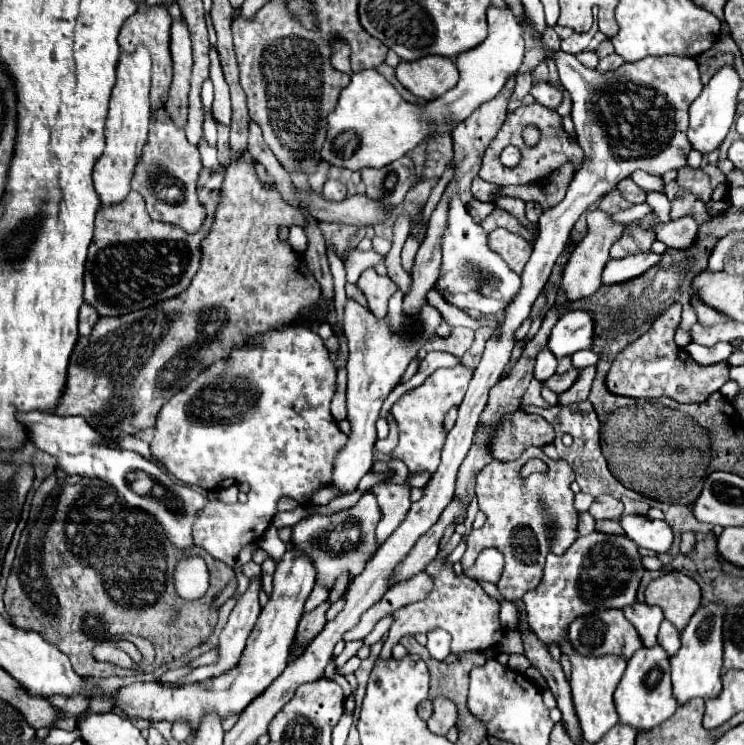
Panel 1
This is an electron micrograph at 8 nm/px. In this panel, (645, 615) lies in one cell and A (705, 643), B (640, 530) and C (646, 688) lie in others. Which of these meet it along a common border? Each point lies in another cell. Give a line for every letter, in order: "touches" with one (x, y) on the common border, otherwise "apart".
A: apart
B: apart
C: touches (650, 647)

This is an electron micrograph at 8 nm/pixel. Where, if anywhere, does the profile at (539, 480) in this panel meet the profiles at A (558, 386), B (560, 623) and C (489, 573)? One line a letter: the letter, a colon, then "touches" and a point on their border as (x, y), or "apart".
A: apart
B: touches (544, 565)
C: touches (501, 555)

